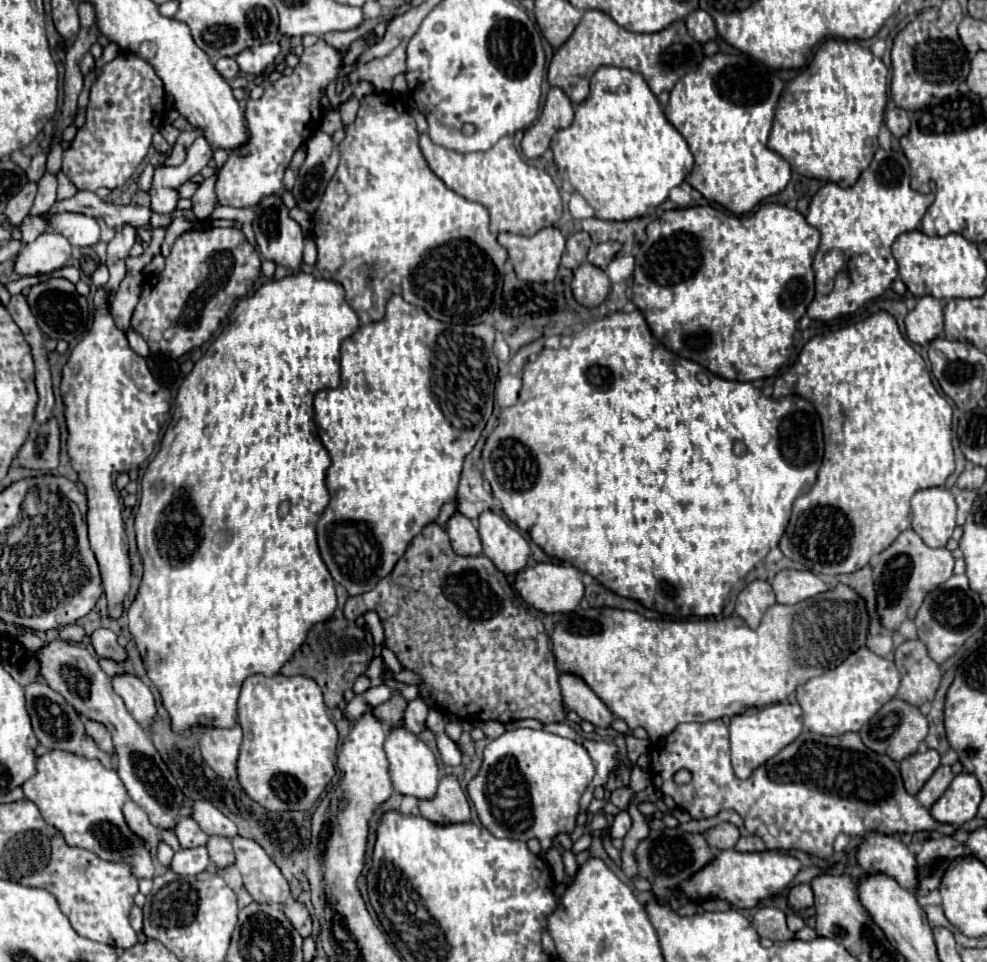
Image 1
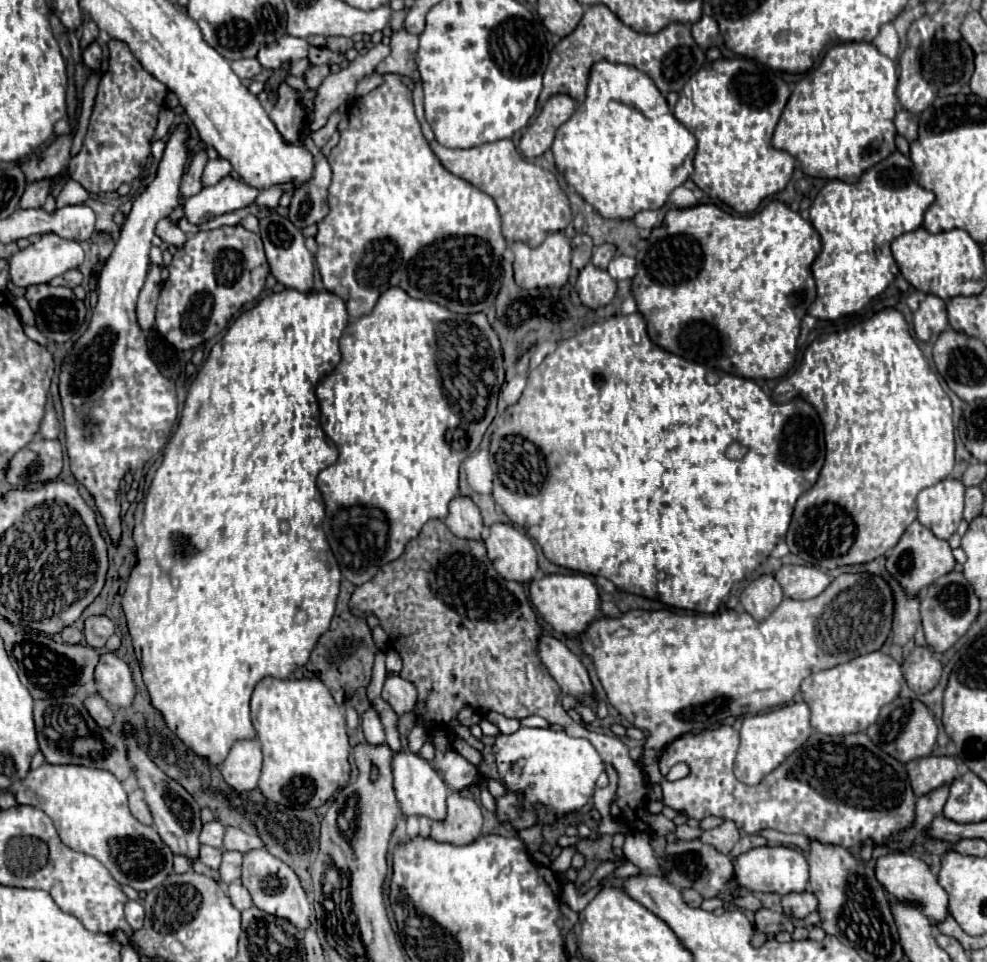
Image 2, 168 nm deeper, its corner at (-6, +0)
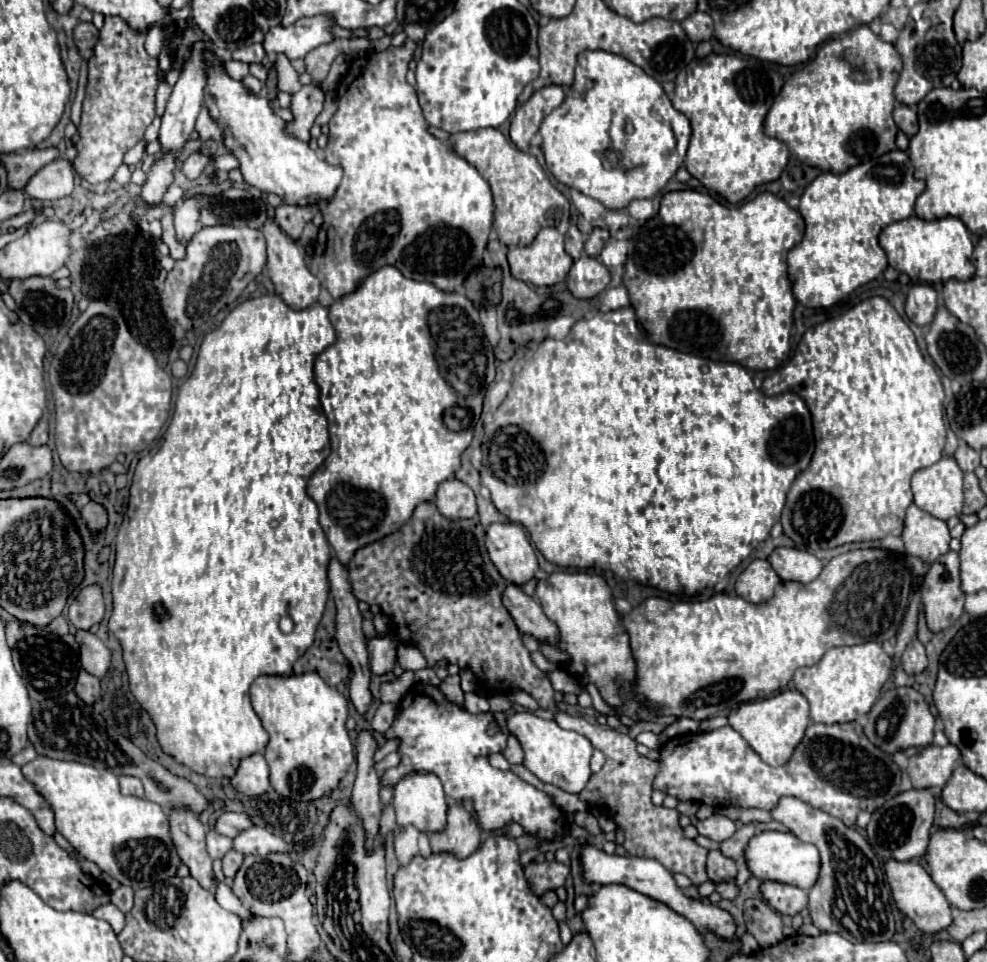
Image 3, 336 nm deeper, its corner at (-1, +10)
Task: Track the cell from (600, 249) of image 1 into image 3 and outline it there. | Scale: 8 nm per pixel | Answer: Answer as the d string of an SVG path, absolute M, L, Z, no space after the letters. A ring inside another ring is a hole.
M594 228L592 234L588 236L586 244L584 244L584 252L586 252L588 256L594 256L594 258L600 256L600 252L602 252L604 244L608 242L608 238L610 238L610 234L608 234L606 228Z

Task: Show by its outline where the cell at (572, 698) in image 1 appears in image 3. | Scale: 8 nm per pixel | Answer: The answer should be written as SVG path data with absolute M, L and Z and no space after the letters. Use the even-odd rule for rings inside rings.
M508 584L502 594L502 604L512 614L520 632L532 634L536 640L556 644L558 638L556 624L546 618L540 604L534 598L526 596L522 588L518 588L516 584Z

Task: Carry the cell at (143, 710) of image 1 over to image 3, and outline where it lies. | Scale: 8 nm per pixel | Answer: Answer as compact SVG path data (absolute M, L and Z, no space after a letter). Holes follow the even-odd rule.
M78 630L74 638L76 638L78 646L80 646L82 668L88 670L90 674L96 674L98 678L102 678L108 672L108 666L110 666L110 650L92 632Z

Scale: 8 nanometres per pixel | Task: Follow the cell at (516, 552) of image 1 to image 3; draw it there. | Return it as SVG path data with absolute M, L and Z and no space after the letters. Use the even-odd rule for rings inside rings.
M496 522L486 530L486 548L498 572L512 584L534 578L538 560L524 528L517 523Z

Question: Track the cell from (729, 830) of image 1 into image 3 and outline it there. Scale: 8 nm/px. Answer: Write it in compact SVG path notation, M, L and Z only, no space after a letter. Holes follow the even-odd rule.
M712 814L706 820L698 820L696 828L702 836L708 836L714 842L724 842L726 838L730 838L734 834L736 824L730 818L722 816L722 814Z

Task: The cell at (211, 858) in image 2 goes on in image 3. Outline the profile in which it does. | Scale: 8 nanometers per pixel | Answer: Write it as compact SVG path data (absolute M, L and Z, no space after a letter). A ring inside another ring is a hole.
M210 830L206 836L206 846L208 846L208 854L212 860L222 858L228 850L232 850L232 838L218 834L216 830Z

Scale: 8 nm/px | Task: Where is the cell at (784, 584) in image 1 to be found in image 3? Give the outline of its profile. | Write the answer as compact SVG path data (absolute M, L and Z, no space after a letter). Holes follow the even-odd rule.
M774 548L768 560L782 580L808 584L822 572L822 562L814 554L796 548Z

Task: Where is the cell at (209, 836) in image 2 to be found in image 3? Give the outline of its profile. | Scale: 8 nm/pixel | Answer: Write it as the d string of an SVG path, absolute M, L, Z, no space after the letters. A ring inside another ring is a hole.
M224 812L224 814L220 814L220 818L214 824L216 832L220 832L224 836L230 836L230 838L238 836L242 830L246 830L250 826L252 826L250 816L242 814L242 812Z

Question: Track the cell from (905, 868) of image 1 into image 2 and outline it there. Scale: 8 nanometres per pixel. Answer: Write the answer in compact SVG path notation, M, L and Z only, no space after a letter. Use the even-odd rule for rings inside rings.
M891 852L887 856L877 858L877 862L875 862L875 876L881 882L881 886L891 896L895 896L897 900L919 904L923 908L923 914L933 924L937 924L937 922L941 922L945 918L945 914L947 914L947 892L939 886L937 878L931 874L929 866L921 858L915 858L915 856L905 854L905 852Z

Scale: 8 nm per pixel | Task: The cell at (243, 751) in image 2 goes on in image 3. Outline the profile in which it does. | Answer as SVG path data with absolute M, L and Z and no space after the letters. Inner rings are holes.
M252 754L240 762L232 786L244 796L262 796L270 790L270 770L262 754Z

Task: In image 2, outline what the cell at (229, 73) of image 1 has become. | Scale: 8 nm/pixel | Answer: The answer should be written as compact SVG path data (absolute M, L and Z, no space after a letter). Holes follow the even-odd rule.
M257 58L233 60L233 62L231 62L231 68L233 68L233 72L235 72L239 78L253 78L253 76L257 76L257 74L263 70L261 64L257 62Z

